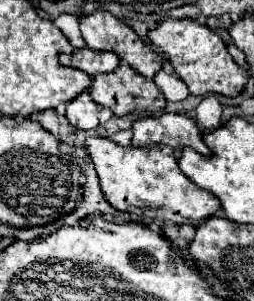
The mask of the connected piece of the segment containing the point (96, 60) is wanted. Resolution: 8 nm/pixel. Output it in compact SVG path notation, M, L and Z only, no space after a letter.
M83 47L83 49L77 49L71 55L65 55L65 53L59 55L59 61L63 65L81 69L87 75L95 77L97 73L113 71L119 65L119 55L113 53L113 51L93 51L89 47Z

